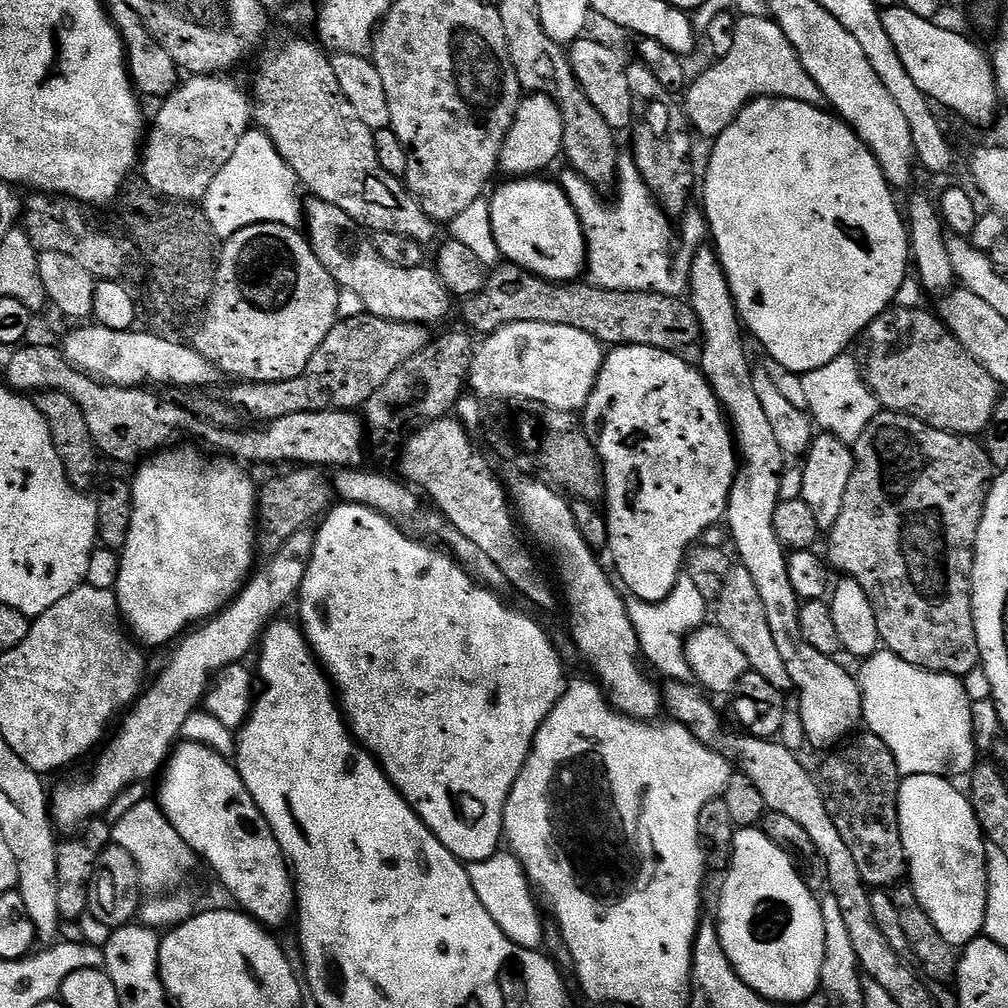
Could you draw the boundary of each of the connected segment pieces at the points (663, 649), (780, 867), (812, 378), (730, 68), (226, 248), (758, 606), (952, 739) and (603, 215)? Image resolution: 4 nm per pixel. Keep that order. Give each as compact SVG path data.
M684 574L680 581L670 590L670 594L662 602L646 602L635 598L627 601L628 617L634 626L634 634L640 643L640 655L649 665L653 664L668 682L688 682L693 679L690 664L686 658L684 644L688 637L705 623L704 615L709 615L709 605L698 594L698 586L690 582Z
M759 827L741 828L735 833L732 840L731 861L726 869L724 878L724 889L720 892L718 931L726 958L730 961L736 973L740 975L742 982L746 982L746 986L750 986L750 990L754 990L762 998L774 1001L777 1006L784 1006L784 1004L800 1006L803 1005L805 1000L813 999L820 992L822 958L826 954L826 926L822 926L820 900L805 886L803 878L796 873L796 867L792 865L792 857L780 849Z
M848 352L840 355L834 362L819 367L818 370L805 373L802 386L805 388L807 409L815 425L849 446L855 445L856 440L861 437L862 430L880 411L876 396L863 381L857 357Z
M741 15L732 29L730 50L717 60L720 61L713 68L706 69L693 84L691 81L687 85L682 96L684 114L697 137L721 136L726 126L734 122L734 118L751 100L762 96L817 106L825 103L822 90L818 90L818 82L806 74L794 46L786 34L782 34L779 24L768 16Z
M281 224L246 226L219 249L216 287L207 297L204 321L190 339L191 347L218 366L225 377L236 376L232 378L240 382L273 384L298 378L314 358L314 350L326 342L326 334L338 323L341 291L326 266L318 262L303 231Z
M733 566L729 570L720 596L714 602L714 616L715 612L715 627L721 628L730 638L730 642L734 642L734 646L738 646L742 654L746 654L749 669L762 674L762 678L766 678L766 682L770 682L770 686L774 686L779 692L791 693L792 679L778 654L774 634L770 634L770 622L766 622L766 606L762 606L762 597L754 587L754 578L750 578L750 570L739 566Z
M877 650L873 656L867 657L866 664L868 668L858 672L858 683L864 707L863 723L868 724L866 728L869 733L877 735L890 748L901 777L922 774L942 777L951 774L953 777L960 775L963 777L971 773L978 763L978 757L976 757L978 752L976 739L971 730L959 732L960 716L971 717L973 702L964 693L963 679L949 678L943 672L927 672L925 668L914 666L884 650Z
M621 155L616 165L614 193L616 201L607 204L600 200L596 212L584 212L580 225L584 231L586 276L591 283L606 290L623 292L657 292L683 297L688 278L672 265L673 221L660 209L652 191L638 174L638 166L631 155Z

